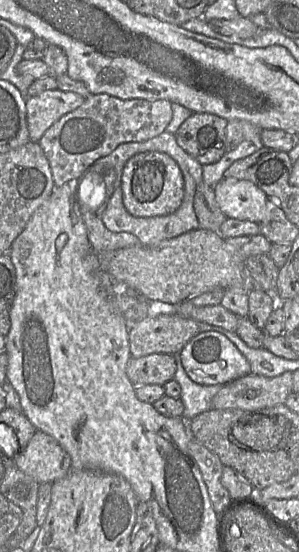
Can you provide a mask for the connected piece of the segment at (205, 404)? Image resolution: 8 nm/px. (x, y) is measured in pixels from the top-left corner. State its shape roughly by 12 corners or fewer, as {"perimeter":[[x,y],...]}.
{"perimeter":[[174,355],[174,380],[181,387],[185,421],[212,409],[223,385],[201,385],[186,374]]}

